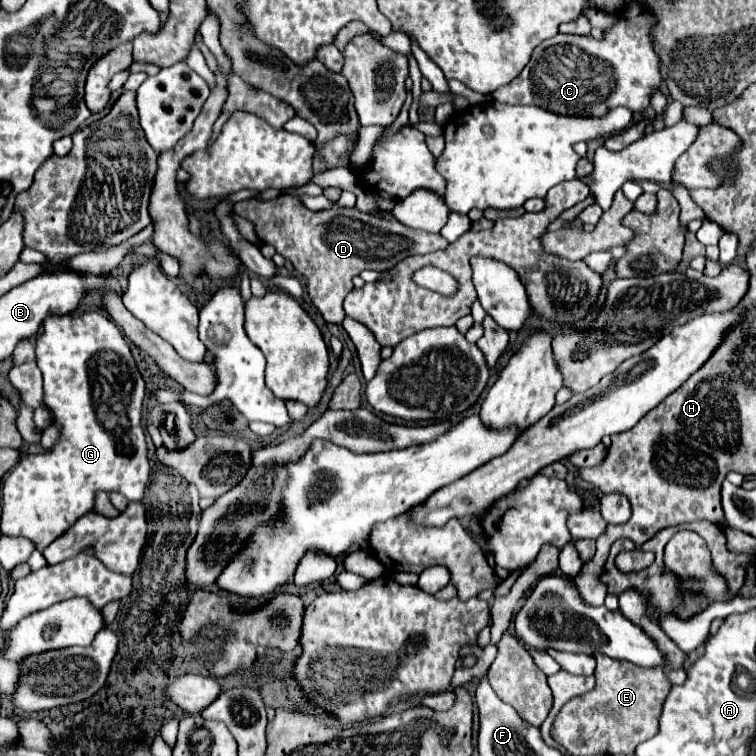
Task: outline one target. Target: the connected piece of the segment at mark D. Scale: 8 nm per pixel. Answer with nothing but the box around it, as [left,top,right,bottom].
[233,195,449,323]

